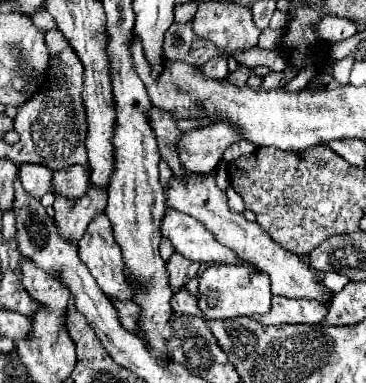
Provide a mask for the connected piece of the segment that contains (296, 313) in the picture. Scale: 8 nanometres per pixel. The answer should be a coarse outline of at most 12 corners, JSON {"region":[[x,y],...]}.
{"region":[[273,296],[261,324],[319,324],[327,314],[317,300]]}

